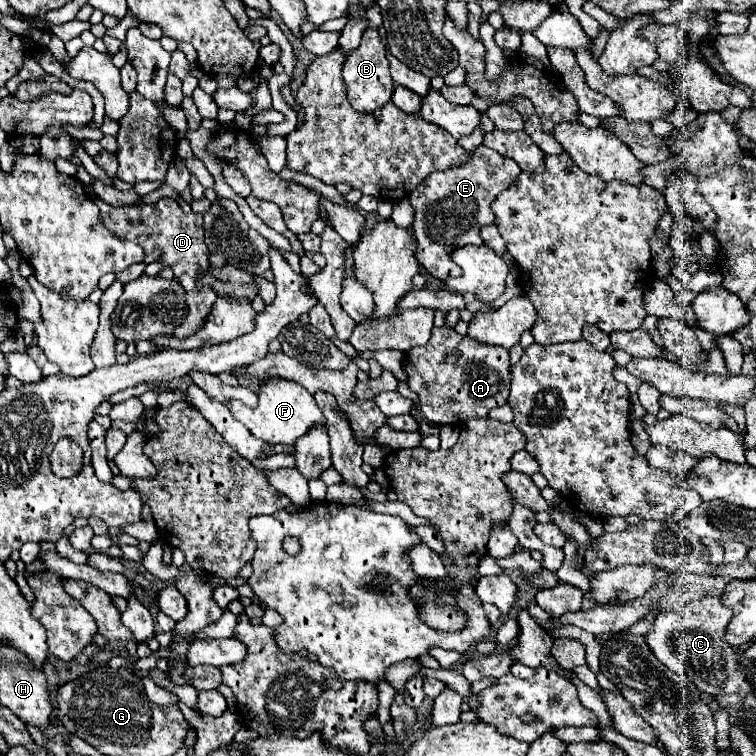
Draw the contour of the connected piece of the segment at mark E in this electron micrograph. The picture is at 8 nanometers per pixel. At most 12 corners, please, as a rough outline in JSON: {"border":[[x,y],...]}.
{"border":[[482,144],[470,164],[412,190],[420,264],[460,276],[450,254],[482,244],[514,160]]}

